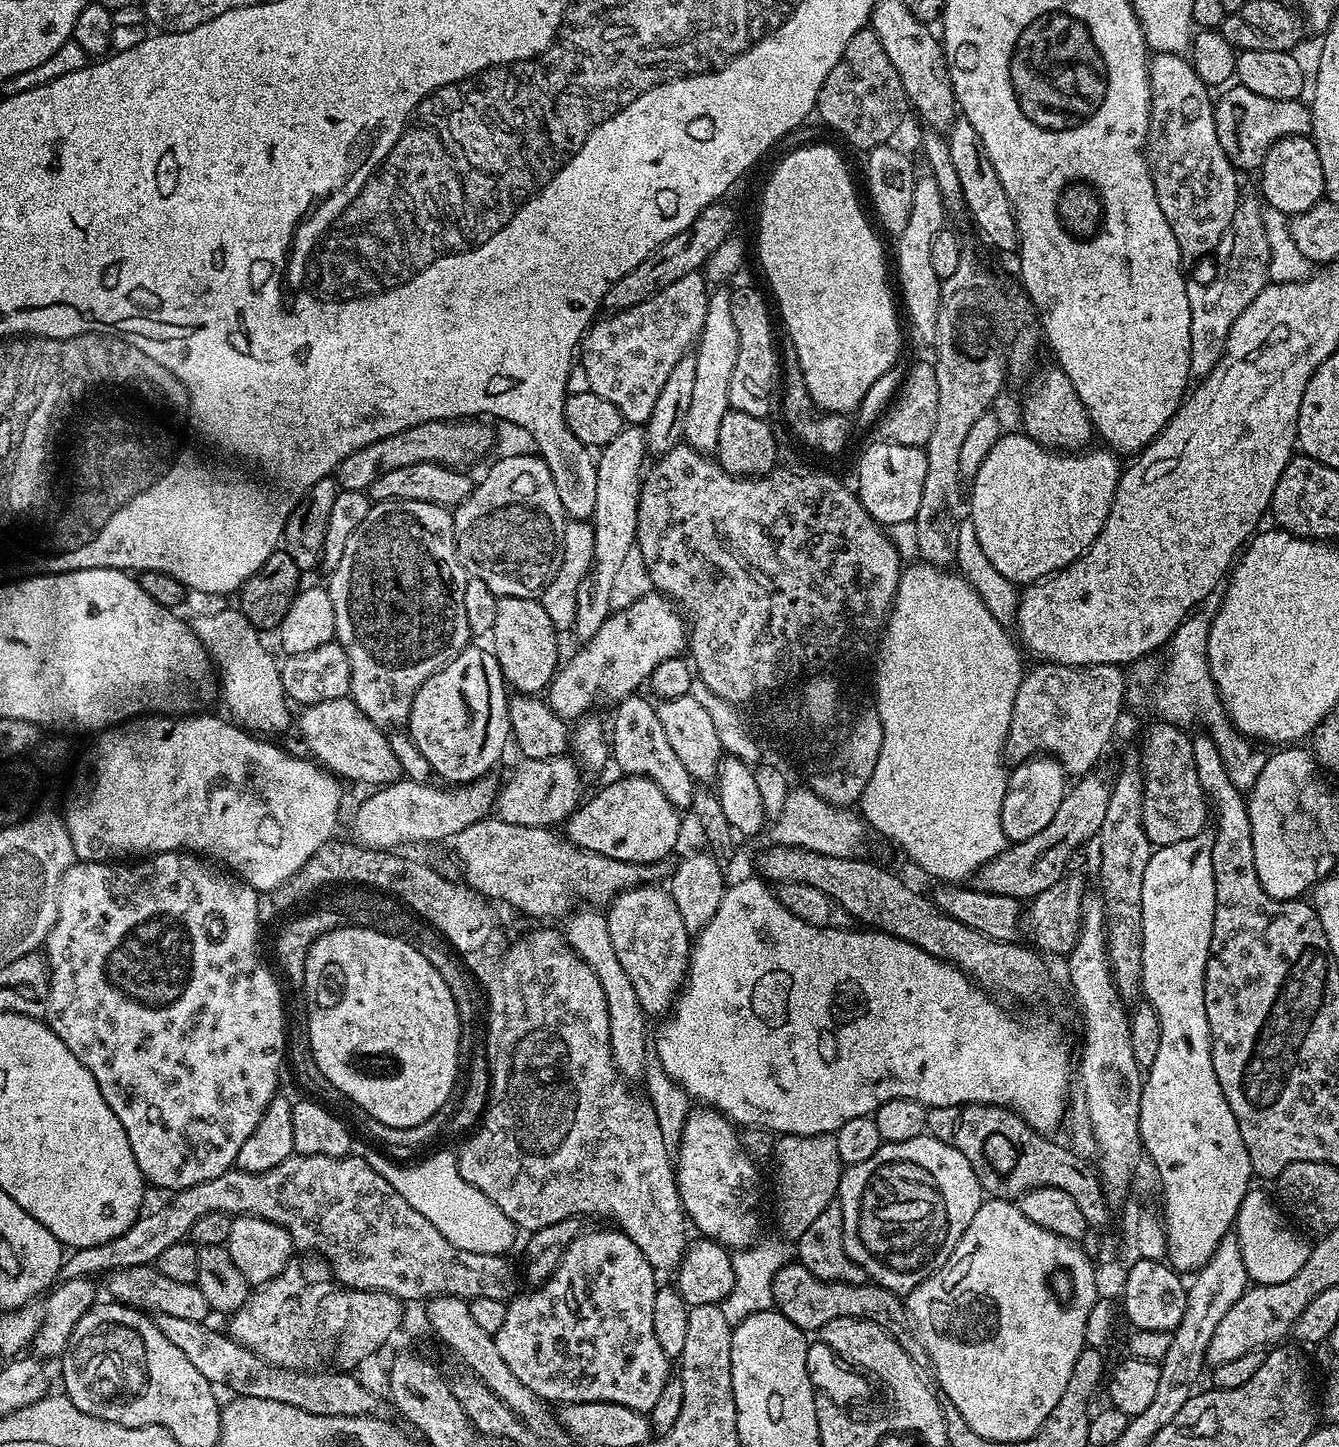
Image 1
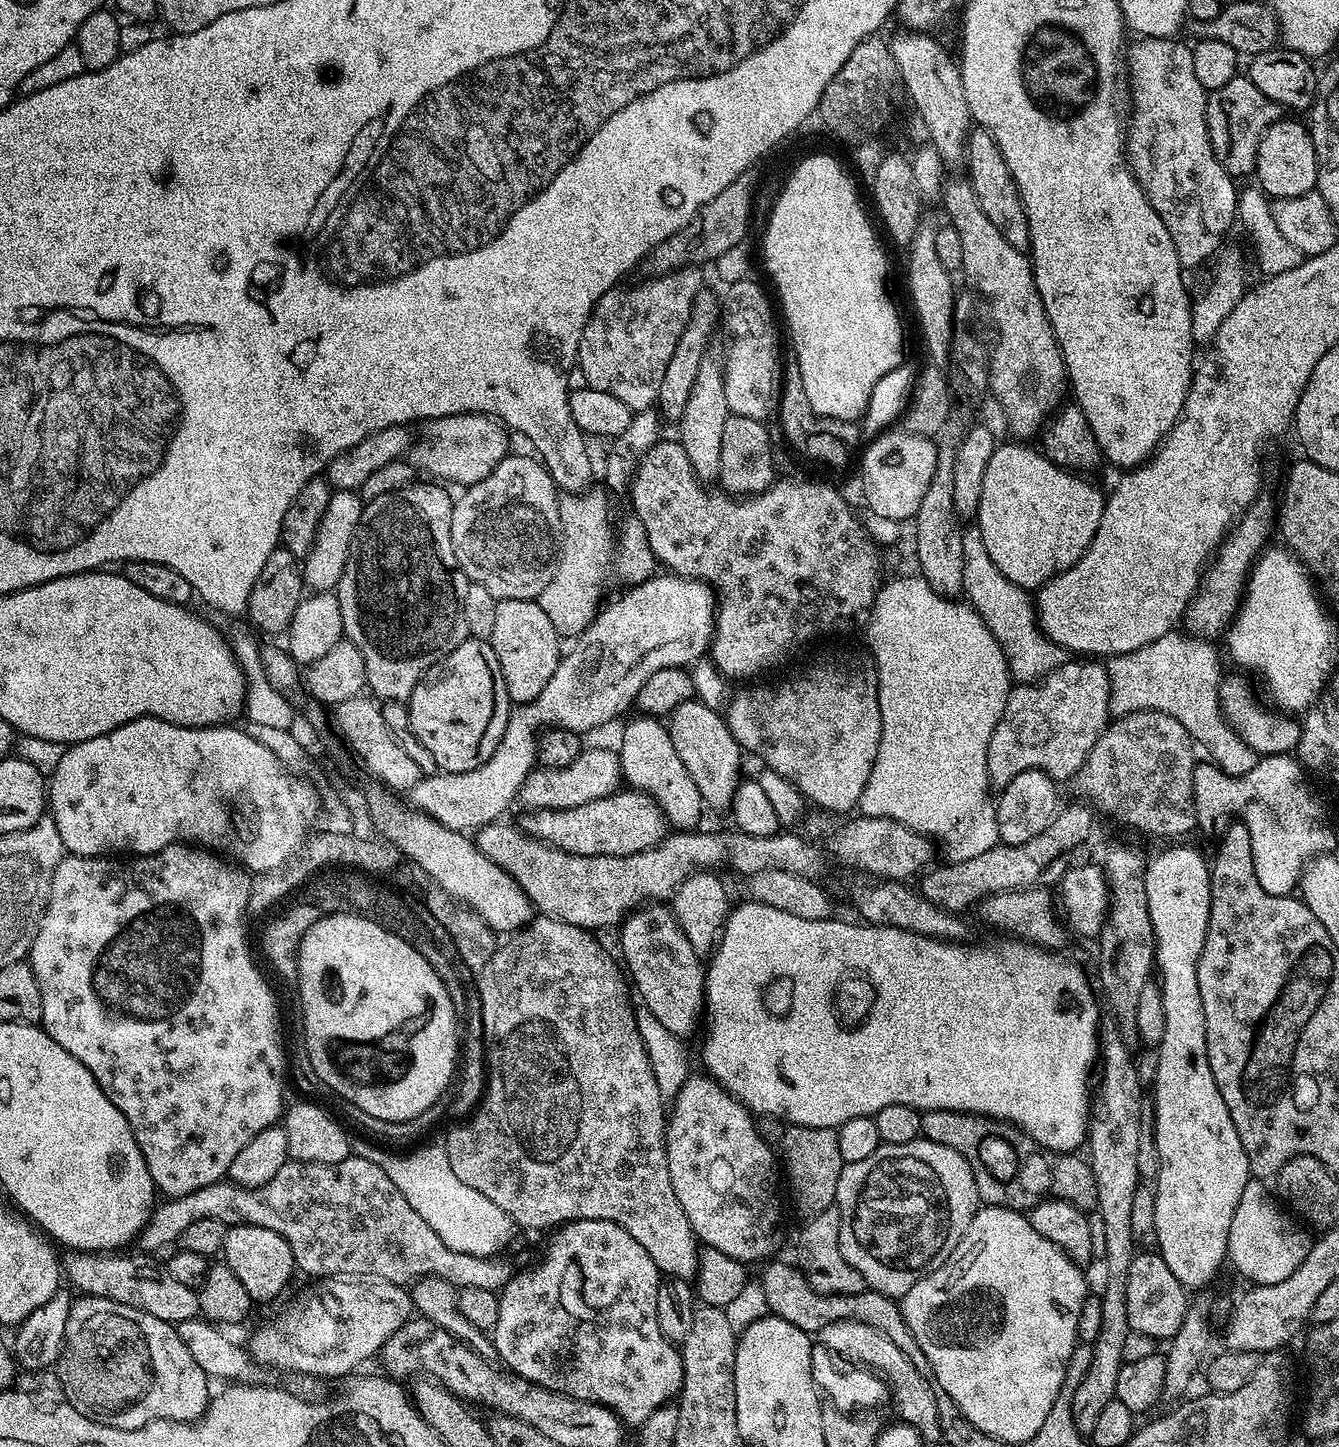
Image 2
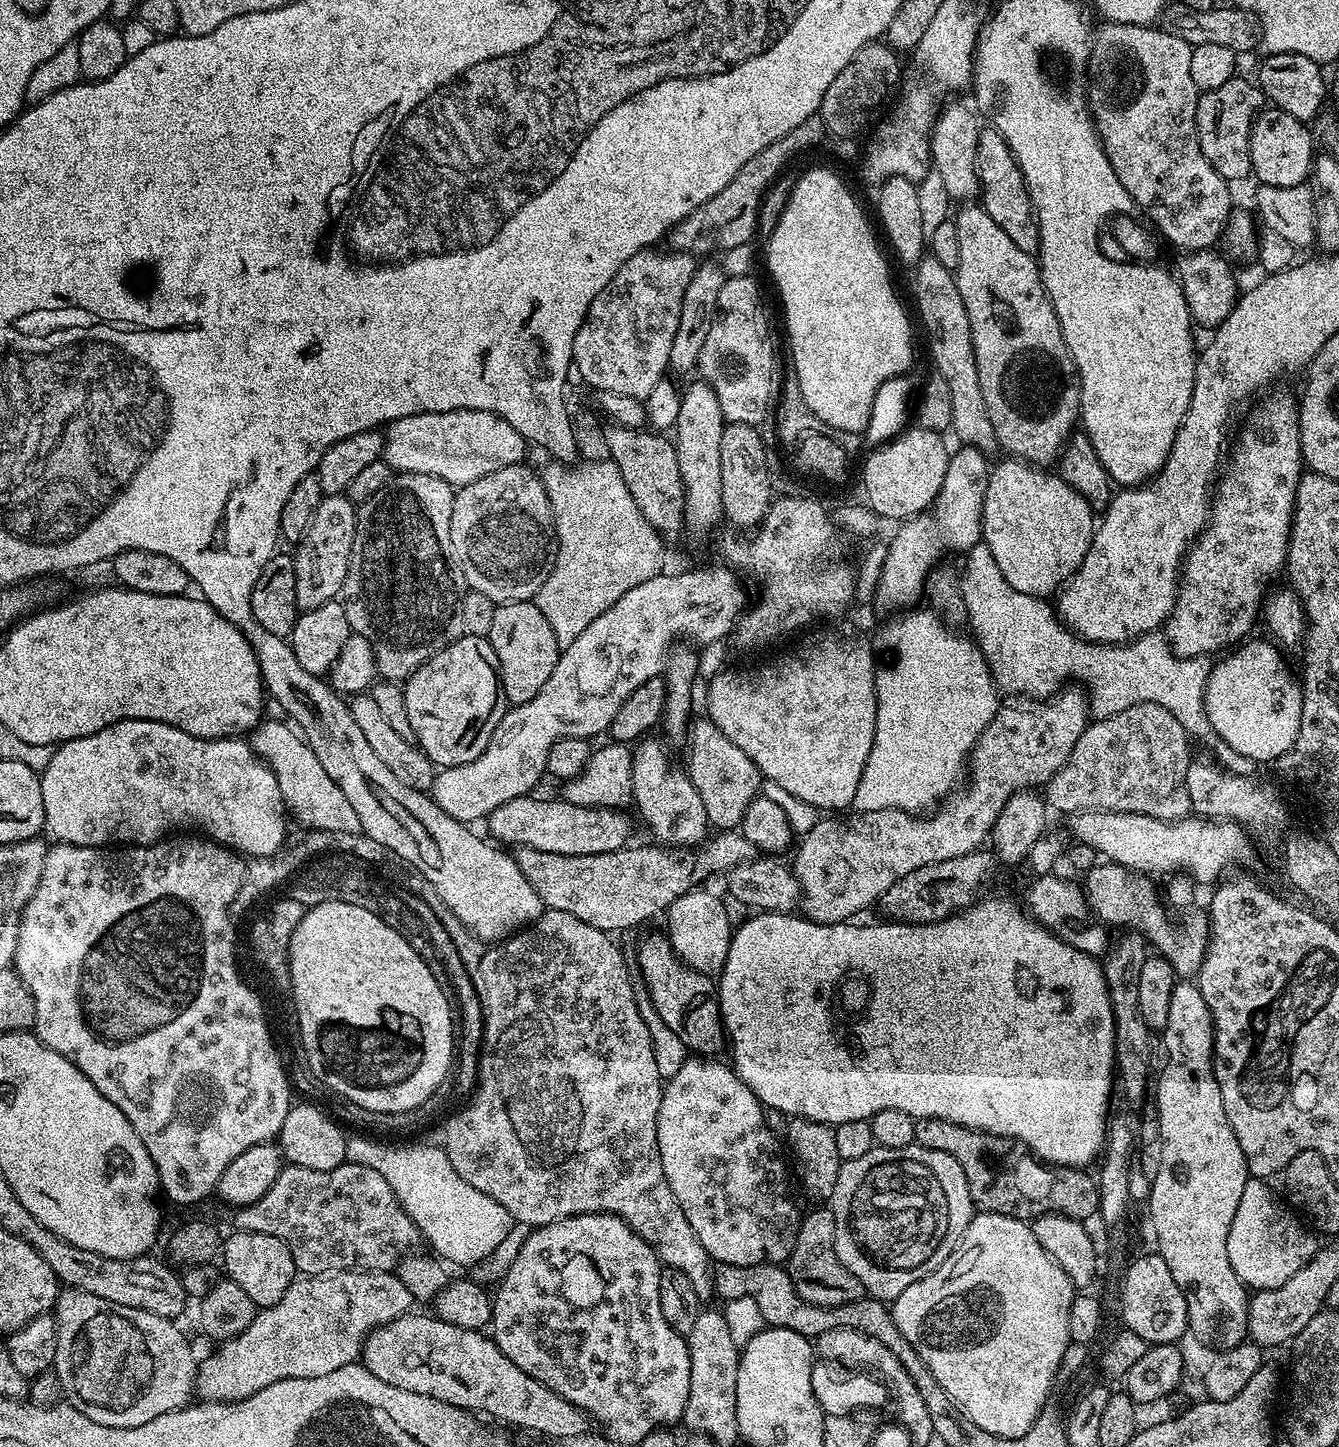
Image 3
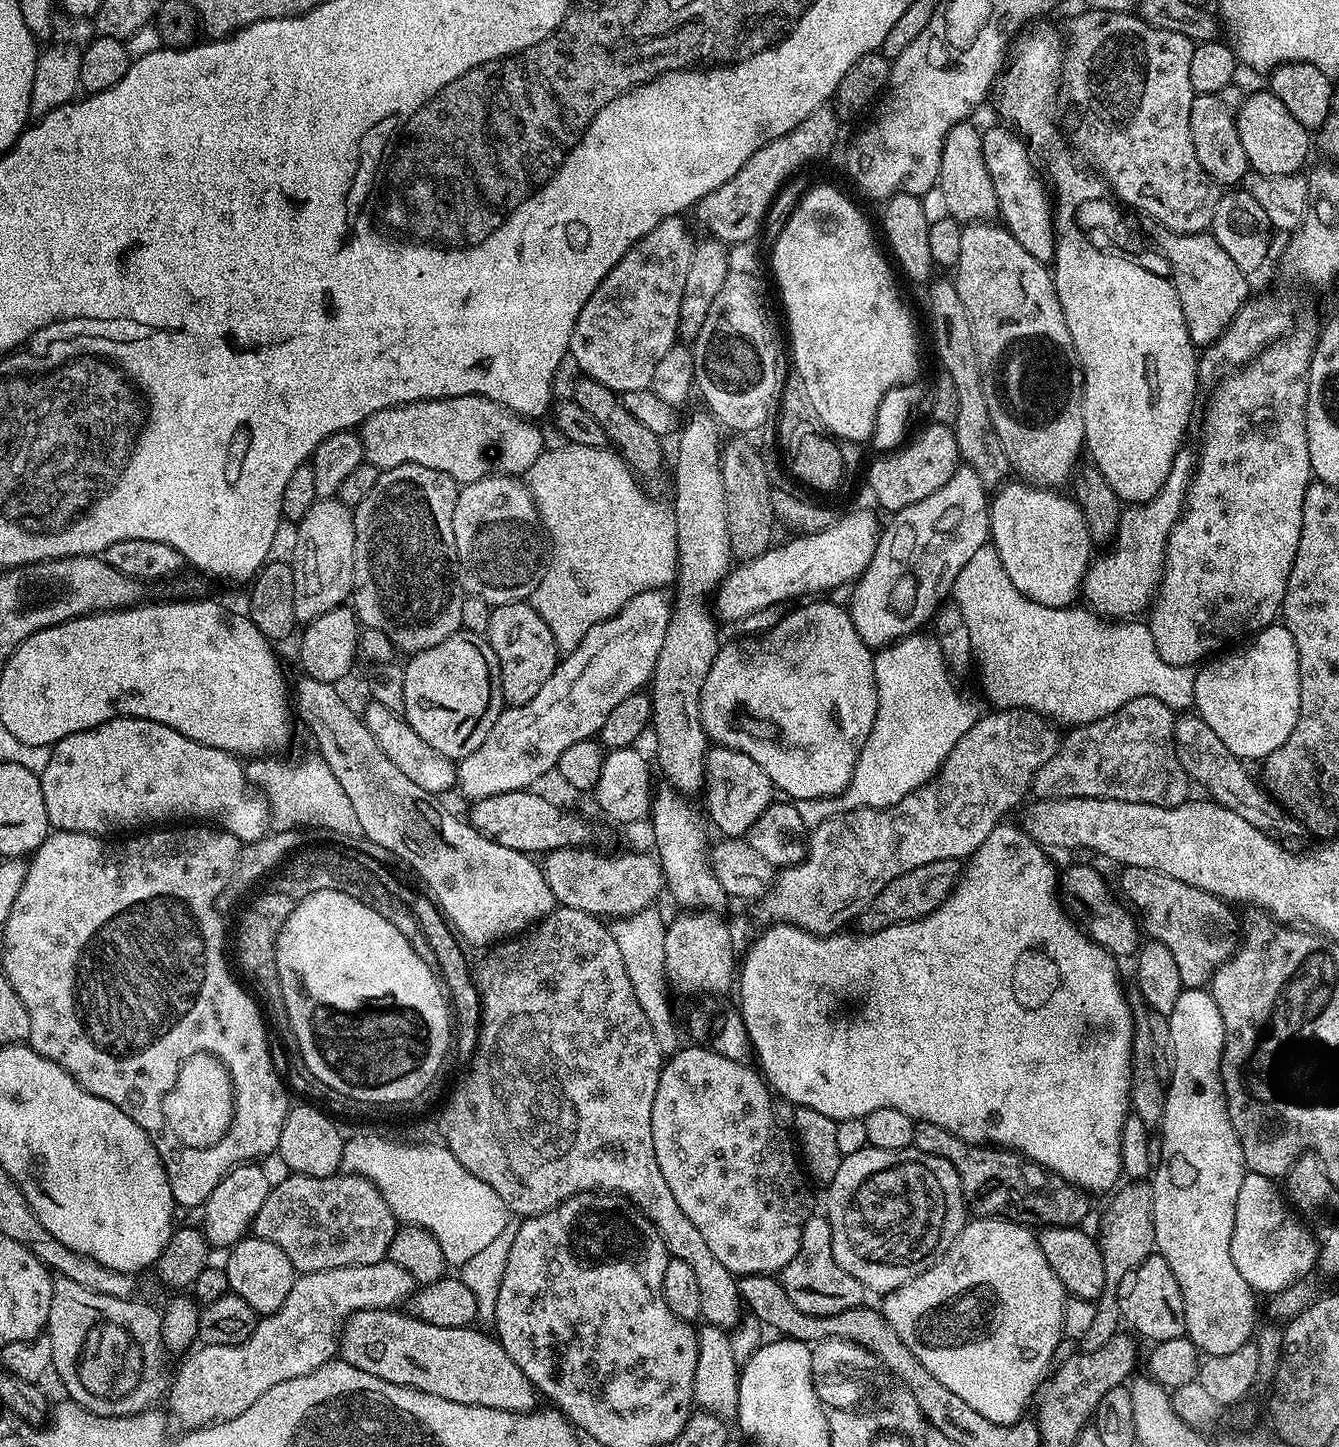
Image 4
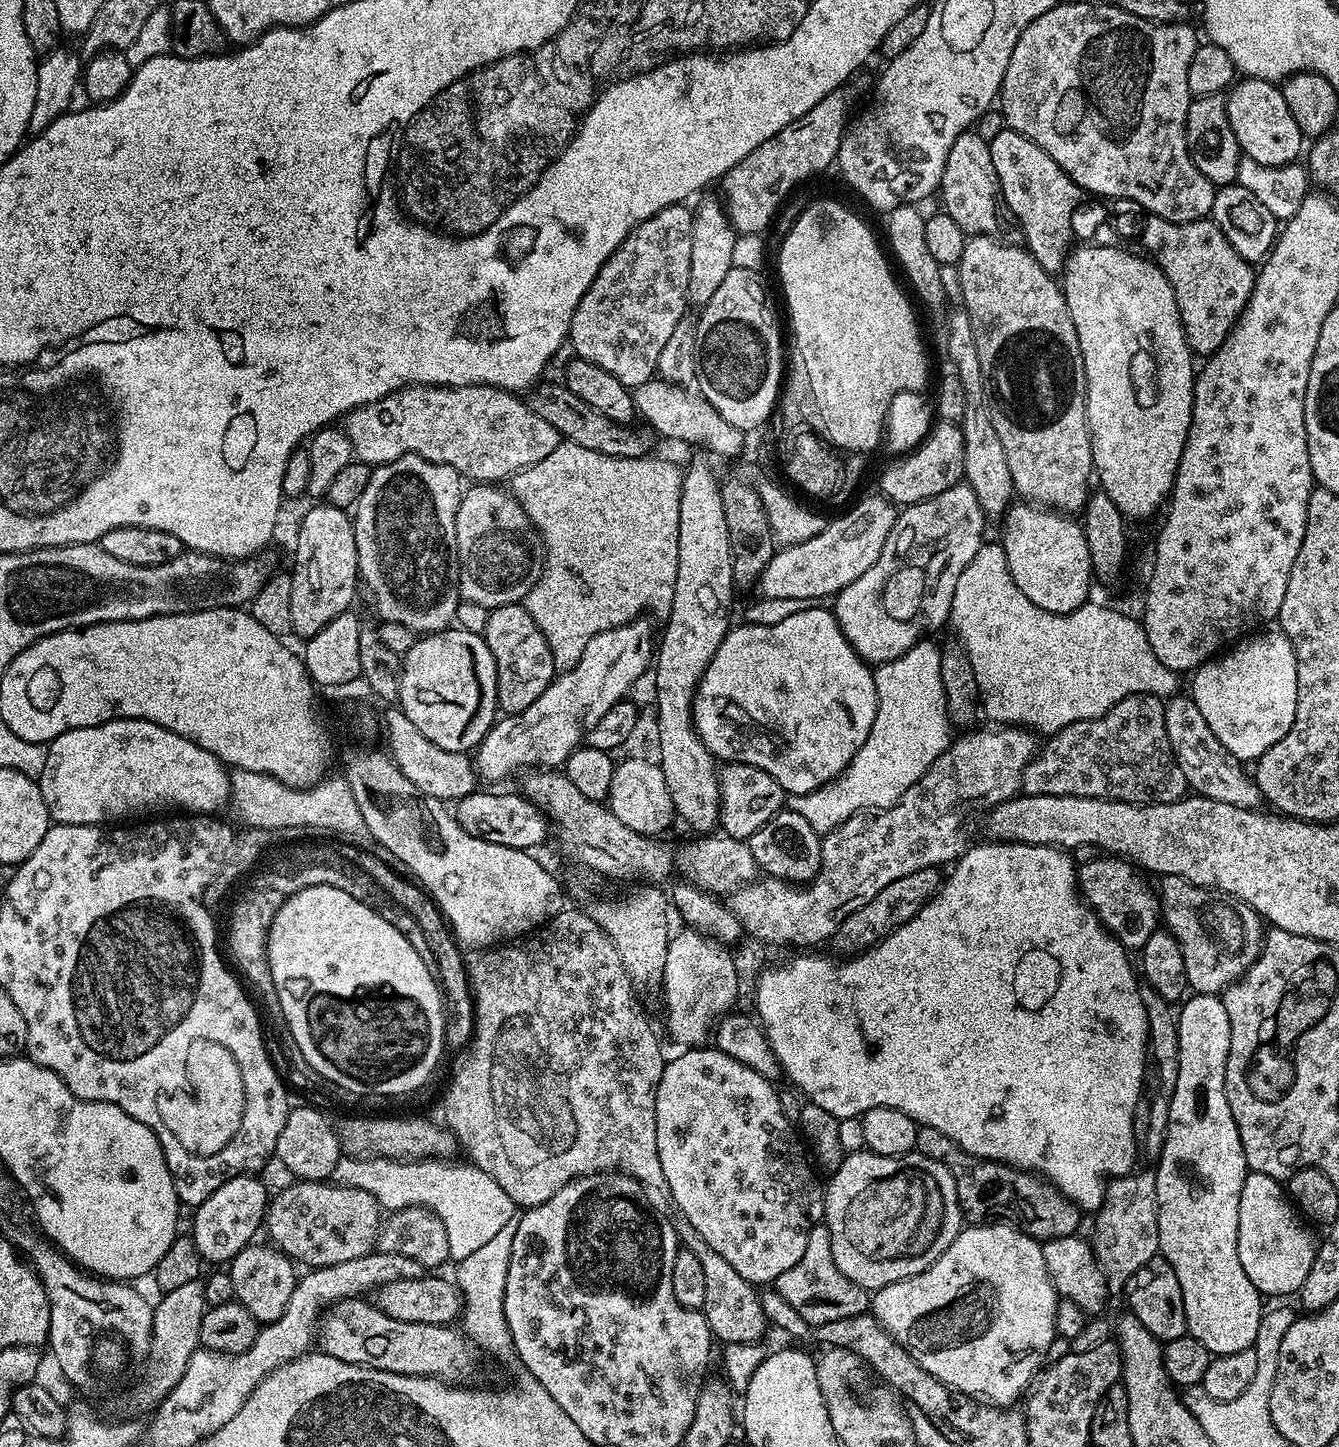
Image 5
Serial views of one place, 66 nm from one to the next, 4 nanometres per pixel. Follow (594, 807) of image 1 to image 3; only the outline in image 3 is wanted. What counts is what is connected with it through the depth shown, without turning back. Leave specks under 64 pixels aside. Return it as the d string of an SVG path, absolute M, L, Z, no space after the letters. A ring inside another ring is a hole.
M529 794L510 798L510 802L498 806L498 810L486 818L486 825L492 831L491 839L501 845L512 844L516 848L546 850L550 854L581 856L606 854L625 847L632 836L628 814L619 808L587 808L571 804L566 798L539 800L536 794Z

